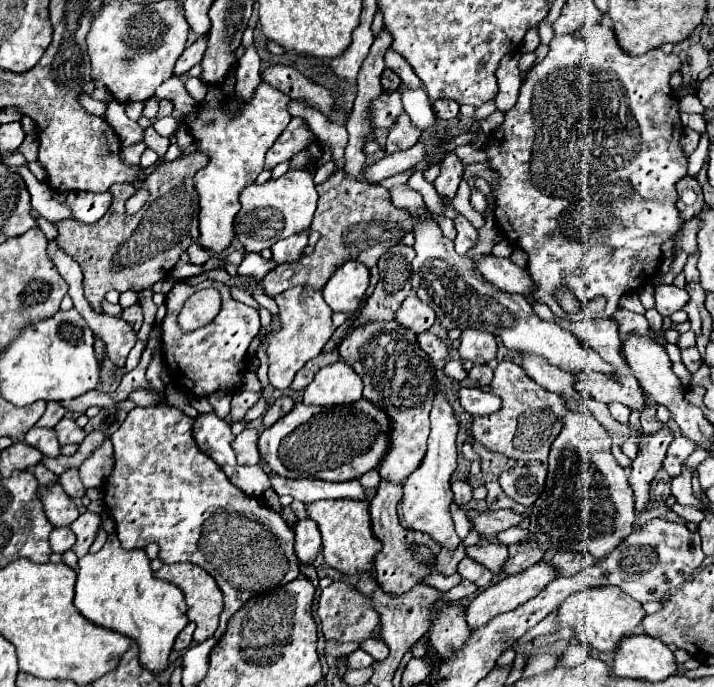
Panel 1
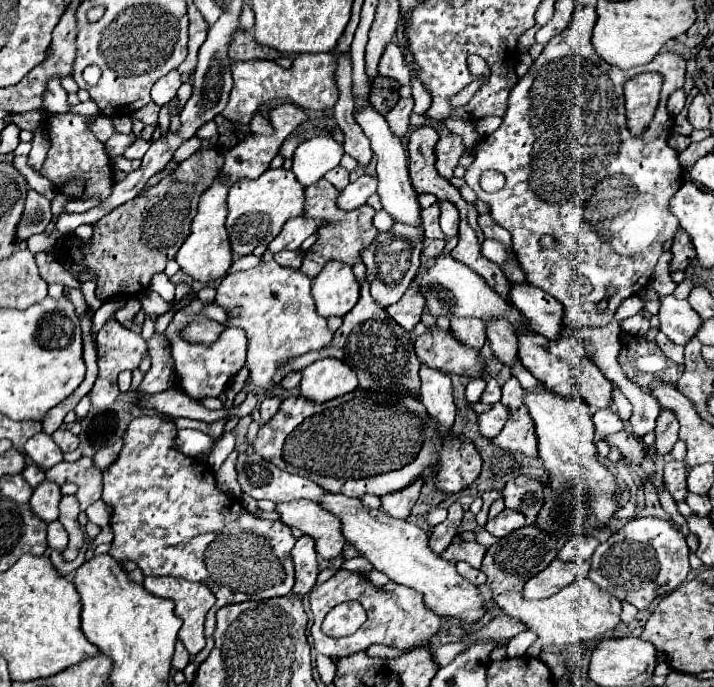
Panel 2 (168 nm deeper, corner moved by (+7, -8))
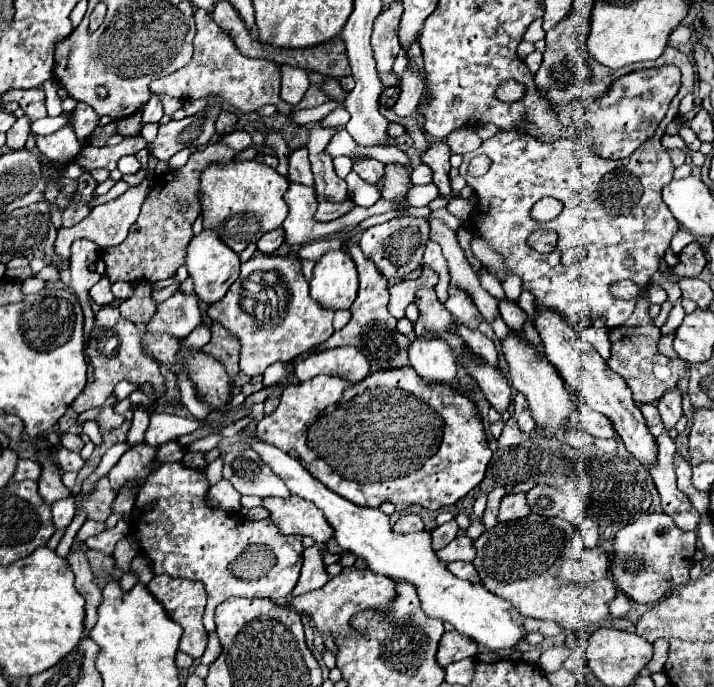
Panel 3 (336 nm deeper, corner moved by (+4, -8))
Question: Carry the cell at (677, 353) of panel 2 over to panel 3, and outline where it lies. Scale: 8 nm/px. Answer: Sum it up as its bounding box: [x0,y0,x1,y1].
[659,333,677,357]

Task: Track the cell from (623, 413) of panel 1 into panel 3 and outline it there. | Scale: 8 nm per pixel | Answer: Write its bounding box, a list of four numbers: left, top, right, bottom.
[579,411,615,439]

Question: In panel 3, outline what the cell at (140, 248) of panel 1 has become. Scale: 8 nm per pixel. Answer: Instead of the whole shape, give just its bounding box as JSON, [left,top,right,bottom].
[103,143,235,283]

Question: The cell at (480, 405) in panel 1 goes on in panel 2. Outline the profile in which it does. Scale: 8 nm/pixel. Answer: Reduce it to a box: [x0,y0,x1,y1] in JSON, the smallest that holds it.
[478,403,508,437]

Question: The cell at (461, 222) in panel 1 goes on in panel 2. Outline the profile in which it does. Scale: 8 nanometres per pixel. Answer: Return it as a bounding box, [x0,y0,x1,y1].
[440,201,458,239]

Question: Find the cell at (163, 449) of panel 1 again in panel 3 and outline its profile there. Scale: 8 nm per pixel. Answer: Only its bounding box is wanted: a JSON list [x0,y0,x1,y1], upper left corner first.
[109,443,303,631]

